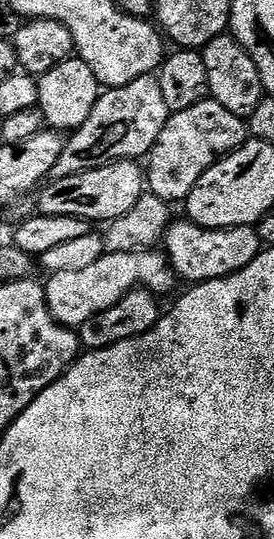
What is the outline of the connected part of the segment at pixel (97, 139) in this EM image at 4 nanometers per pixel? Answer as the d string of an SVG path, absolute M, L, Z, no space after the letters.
M155 76L134 79L126 87L101 92L90 119L82 123L65 140L64 150L52 172L53 178L78 175L82 171L109 165L112 161L136 161L151 153L162 127L166 127L170 114L162 95L162 87Z

